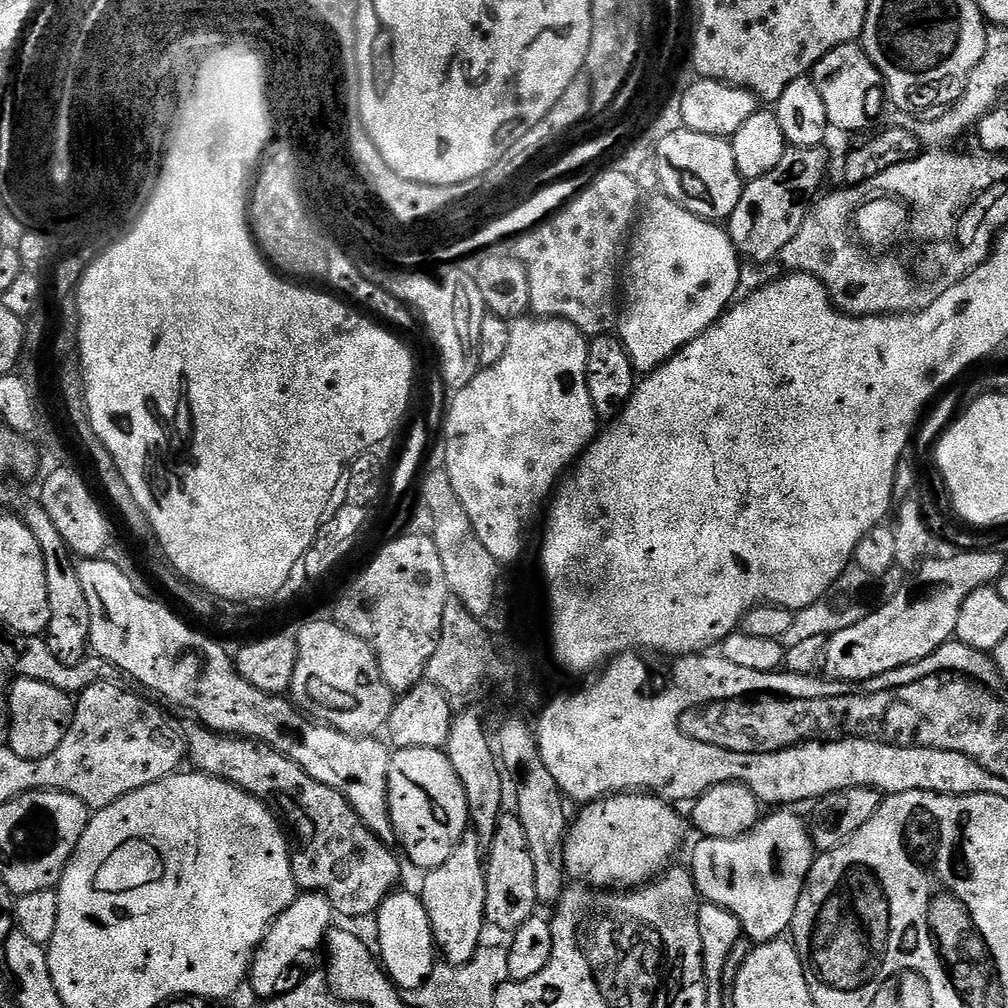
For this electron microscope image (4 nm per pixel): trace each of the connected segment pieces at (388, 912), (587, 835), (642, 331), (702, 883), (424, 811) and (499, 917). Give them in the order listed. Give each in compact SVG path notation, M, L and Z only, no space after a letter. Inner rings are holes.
M394 890L382 902L374 914L376 920L376 940L380 943L378 960L389 979L400 990L413 990L422 987L430 978L432 968L438 963L436 939L432 936L430 918L426 906L415 891Z
M617 792L615 796L604 796L600 800L593 800L591 804L583 805L583 807L581 807L579 809L580 813L578 813L577 816L575 813L574 819L571 821L571 823L569 823L567 831L566 831L566 835L564 837L564 871L565 871L565 873L567 873L567 875L569 877L571 877L571 879L573 881L583 882L583 883L585 883L593 888L599 888L601 890L636 890L636 889L639 889L641 886L655 880L656 877L659 876L661 872L665 871L665 869L667 869L669 867L669 865L671 865L673 863L673 861L675 861L672 859L675 858L676 851L679 850L680 843L682 843L684 840L684 824L685 824L685 828L686 828L685 817L683 820L683 818L680 817L679 814L676 813L675 810L672 808L675 808L675 807L673 807L673 805L671 803L669 803L669 801L662 800L662 799L660 799L660 797L653 796L653 795L646 793L646 792Z
M656 194L656 197L649 204L647 201L639 213L634 231L630 236L630 243L626 248L626 259L622 264L622 307L618 312L618 335L620 341L624 344L624 349L630 358L632 367L636 369L637 373L647 374L653 372L656 368L661 368L673 354L683 350L689 342L705 332L719 316L724 315L729 305L737 299L741 271L741 257L732 245L732 240L728 237L727 231L719 223L703 220L701 216L696 216L690 210L678 206L671 198L663 194Z
M772 810L761 818L746 835L738 838L700 838L692 852L690 871L696 891L709 904L725 908L740 923L741 933L752 942L779 940L792 927L794 910L804 889L804 883L815 862L818 849L812 843L809 825L792 810Z
M397 748L389 755L388 809L398 844L404 847L409 862L417 864L420 870L442 866L442 862L450 858L454 846L458 846L462 834L470 828L466 790L462 790L462 782L458 774L454 774L447 751L439 748Z
M501 814L494 830L494 838L486 849L484 866L486 878L486 902L484 919L489 925L501 928L505 934L515 932L526 918L537 915L538 905L534 894L534 861L530 858L530 846L526 846L526 833L515 814Z

